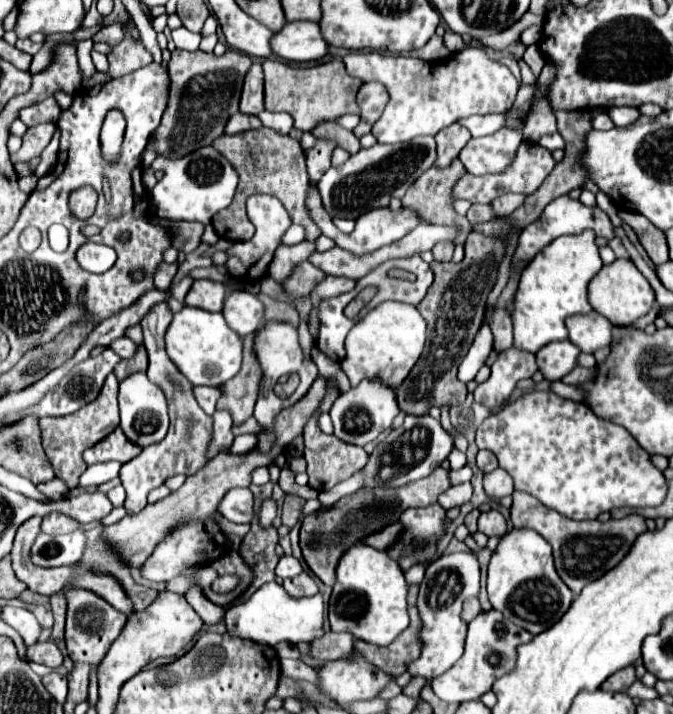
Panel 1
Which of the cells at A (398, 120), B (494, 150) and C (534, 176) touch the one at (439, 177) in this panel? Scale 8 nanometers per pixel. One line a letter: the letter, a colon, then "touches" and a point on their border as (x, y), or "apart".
A: apart
B: touches (462, 163)
C: touches (454, 185)

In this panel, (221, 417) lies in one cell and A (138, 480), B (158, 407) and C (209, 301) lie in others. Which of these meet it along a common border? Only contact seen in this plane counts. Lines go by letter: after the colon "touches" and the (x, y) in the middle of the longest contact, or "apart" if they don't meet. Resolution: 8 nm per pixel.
A: touches (211, 437)
B: apart
C: apart

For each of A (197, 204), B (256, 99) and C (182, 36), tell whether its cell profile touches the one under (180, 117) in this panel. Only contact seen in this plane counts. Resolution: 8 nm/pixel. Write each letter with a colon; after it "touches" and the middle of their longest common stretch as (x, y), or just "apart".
A: touches (185, 154)
B: touches (242, 87)
C: touches (187, 50)

